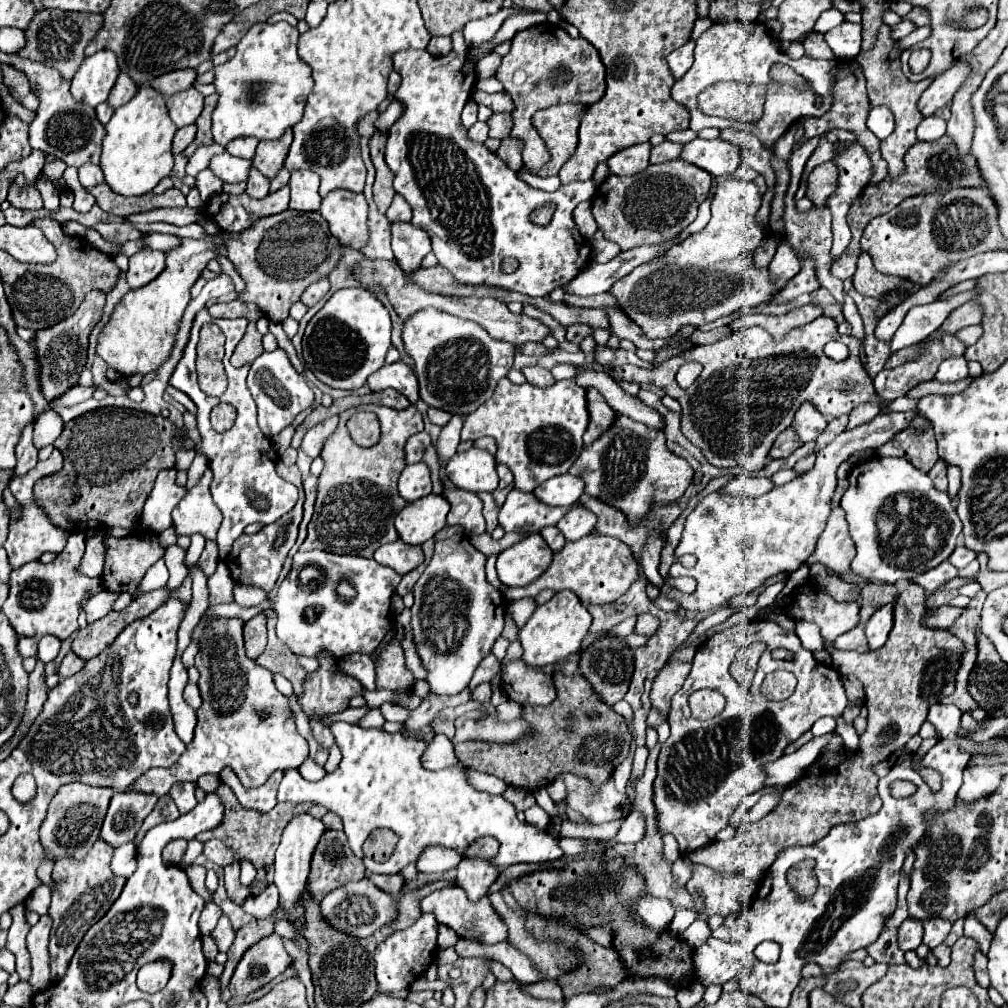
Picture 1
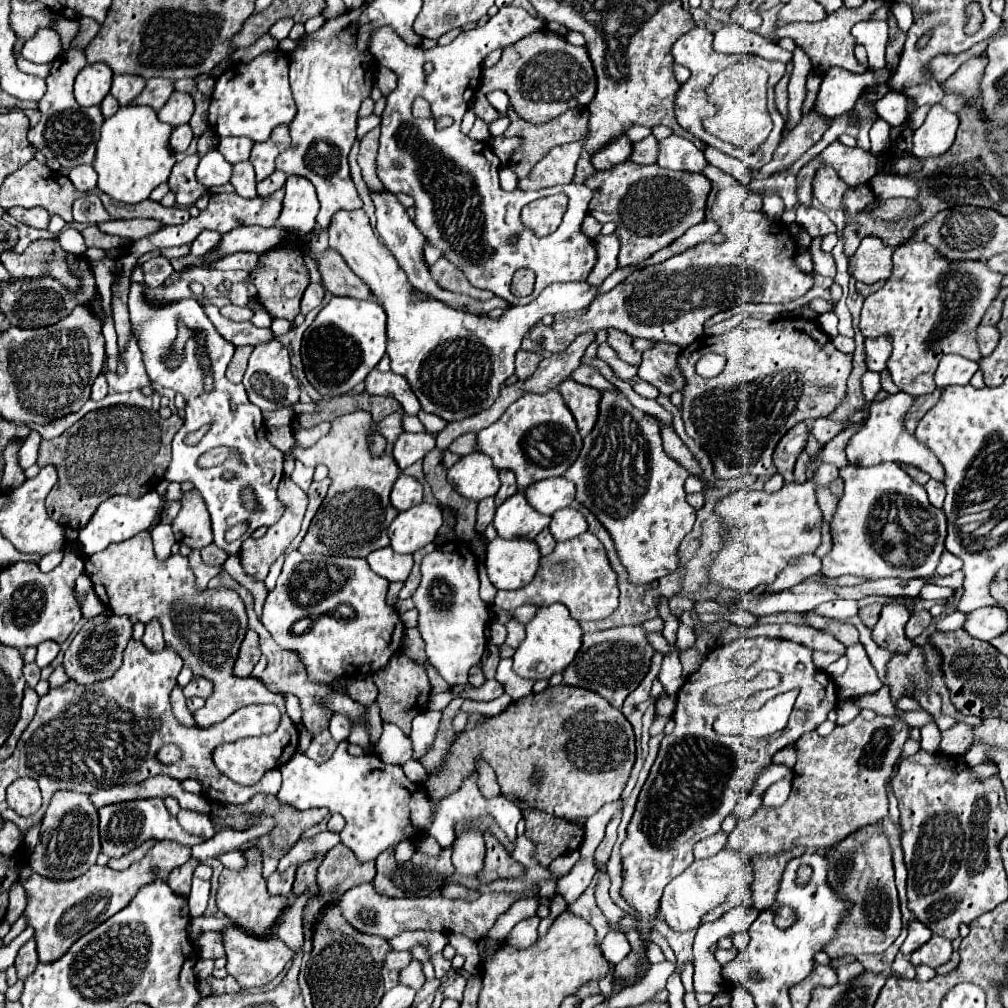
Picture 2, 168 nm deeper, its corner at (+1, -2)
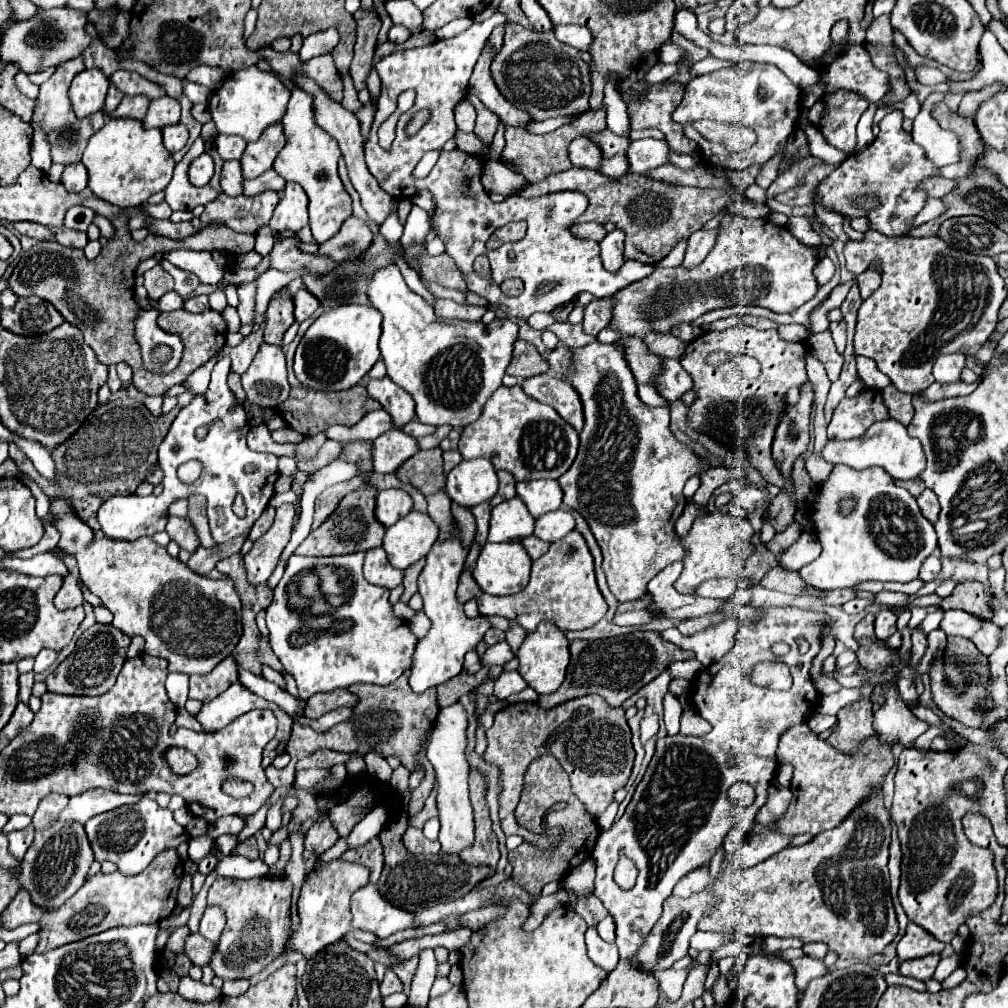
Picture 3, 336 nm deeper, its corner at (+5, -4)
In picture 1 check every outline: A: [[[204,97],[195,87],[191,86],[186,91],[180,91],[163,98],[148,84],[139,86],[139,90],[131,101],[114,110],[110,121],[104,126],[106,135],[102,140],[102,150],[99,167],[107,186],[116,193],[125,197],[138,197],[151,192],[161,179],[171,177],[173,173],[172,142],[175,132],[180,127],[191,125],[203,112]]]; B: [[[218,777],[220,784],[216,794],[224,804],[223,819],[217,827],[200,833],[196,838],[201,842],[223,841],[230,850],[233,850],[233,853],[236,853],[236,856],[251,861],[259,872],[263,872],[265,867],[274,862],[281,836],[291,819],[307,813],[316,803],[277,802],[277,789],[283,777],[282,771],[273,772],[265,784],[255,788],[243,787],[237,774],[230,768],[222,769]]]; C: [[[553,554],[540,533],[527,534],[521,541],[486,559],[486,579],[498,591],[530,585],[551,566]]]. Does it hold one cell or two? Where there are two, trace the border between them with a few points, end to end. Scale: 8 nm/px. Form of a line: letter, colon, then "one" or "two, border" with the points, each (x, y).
A: two, border (166, 98), (167, 114), (178, 127)
B: two, border (220, 783), (223, 782), (230, 789), (236, 800), (245, 808), (266, 812), (277, 804)
C: two, border (497, 555), (494, 565), (496, 577), (505, 586)

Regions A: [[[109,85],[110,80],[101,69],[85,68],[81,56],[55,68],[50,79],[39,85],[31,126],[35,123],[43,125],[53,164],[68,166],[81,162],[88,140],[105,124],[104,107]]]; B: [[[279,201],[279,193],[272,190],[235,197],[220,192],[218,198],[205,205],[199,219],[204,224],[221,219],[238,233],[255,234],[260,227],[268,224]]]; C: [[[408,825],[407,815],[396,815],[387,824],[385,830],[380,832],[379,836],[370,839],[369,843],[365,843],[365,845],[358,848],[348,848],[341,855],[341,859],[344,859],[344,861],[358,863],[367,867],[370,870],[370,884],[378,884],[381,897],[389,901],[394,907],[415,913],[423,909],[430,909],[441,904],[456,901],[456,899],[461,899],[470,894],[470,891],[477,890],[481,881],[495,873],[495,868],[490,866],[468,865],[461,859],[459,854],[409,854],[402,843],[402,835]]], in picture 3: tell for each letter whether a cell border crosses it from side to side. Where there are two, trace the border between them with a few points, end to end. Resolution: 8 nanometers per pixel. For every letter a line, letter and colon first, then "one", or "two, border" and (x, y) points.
A: two, border (84, 67), (70, 81), (68, 87), (71, 109), (78, 118), (96, 111), (103, 112)
B: one
C: two, border (379, 836), (383, 849), (383, 864), (376, 881), (377, 883)

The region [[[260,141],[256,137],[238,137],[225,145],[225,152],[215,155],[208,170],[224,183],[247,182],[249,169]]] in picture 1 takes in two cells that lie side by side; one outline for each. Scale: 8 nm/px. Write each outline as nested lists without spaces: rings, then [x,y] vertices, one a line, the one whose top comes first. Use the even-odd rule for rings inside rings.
[[[238,137],[229,141],[224,147],[227,154],[233,155],[236,158],[253,160],[258,143],[260,141],[256,137]]]
[[[225,151],[211,158],[208,170],[224,183],[231,184],[247,182],[248,172],[252,166],[252,160],[236,158]]]

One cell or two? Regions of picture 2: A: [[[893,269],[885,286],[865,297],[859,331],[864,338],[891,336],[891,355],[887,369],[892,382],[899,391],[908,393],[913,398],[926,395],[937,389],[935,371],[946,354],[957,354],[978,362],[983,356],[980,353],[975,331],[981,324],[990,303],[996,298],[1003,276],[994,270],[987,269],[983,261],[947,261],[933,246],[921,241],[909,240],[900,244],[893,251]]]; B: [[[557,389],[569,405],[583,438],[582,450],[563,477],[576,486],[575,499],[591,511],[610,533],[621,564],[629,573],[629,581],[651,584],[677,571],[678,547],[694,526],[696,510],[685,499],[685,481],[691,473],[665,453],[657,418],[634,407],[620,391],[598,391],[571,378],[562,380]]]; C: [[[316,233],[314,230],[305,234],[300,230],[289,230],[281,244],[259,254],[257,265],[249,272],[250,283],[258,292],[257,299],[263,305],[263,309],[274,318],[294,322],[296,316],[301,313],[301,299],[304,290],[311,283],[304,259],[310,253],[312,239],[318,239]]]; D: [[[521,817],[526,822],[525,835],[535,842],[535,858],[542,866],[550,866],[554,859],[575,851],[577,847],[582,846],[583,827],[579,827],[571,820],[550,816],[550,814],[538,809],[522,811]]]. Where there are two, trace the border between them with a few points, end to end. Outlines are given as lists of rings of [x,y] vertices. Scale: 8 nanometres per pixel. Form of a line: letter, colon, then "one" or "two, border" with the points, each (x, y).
A: one
B: two, border (601, 391), (595, 424), (583, 438)
C: one
D: one

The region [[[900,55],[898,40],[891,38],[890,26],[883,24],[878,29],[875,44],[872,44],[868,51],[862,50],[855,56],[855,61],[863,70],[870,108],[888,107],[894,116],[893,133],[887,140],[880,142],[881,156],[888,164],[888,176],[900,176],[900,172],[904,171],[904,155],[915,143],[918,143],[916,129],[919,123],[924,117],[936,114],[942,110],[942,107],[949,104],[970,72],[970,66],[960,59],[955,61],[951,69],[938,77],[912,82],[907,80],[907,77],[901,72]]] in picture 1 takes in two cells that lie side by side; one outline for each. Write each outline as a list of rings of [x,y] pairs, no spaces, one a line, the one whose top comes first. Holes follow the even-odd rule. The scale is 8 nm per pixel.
[[[890,26],[879,27],[875,44],[872,44],[868,51],[862,50],[855,56],[855,61],[859,63],[863,70],[864,82],[866,82],[867,97],[870,108],[884,106],[891,110],[894,116],[894,131],[887,140],[880,142],[880,151],[883,159],[888,164],[888,176],[900,176],[904,171],[904,155],[915,143],[918,143],[916,129],[923,121],[923,114],[920,111],[920,98],[922,93],[931,85],[934,78],[927,78],[924,81],[912,82],[901,72],[901,61],[899,57],[901,51],[898,40],[890,36]]]
[[[964,60],[955,61],[951,69],[934,78],[920,98],[920,111],[924,117],[934,115],[954,98],[955,93],[967,79],[970,66]]]

